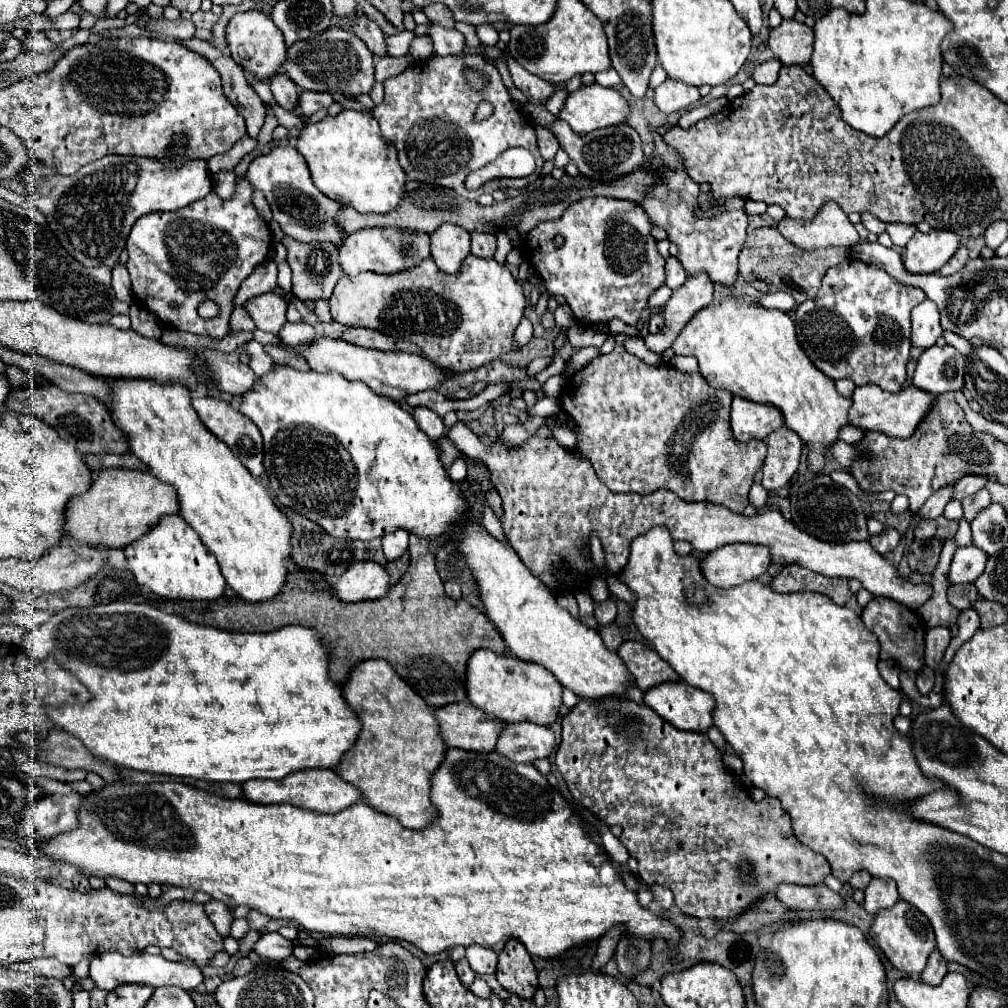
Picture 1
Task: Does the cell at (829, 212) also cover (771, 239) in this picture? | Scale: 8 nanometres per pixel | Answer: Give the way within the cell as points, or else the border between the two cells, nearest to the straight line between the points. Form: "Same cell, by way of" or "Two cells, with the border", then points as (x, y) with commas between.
Two cells, with the border (775, 226), (783, 237), (806, 251), (838, 247), (852, 249)

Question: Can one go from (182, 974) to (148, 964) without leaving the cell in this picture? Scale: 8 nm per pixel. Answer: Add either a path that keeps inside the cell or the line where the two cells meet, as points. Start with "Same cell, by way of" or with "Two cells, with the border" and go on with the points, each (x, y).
Same cell, by way of (165, 969)

